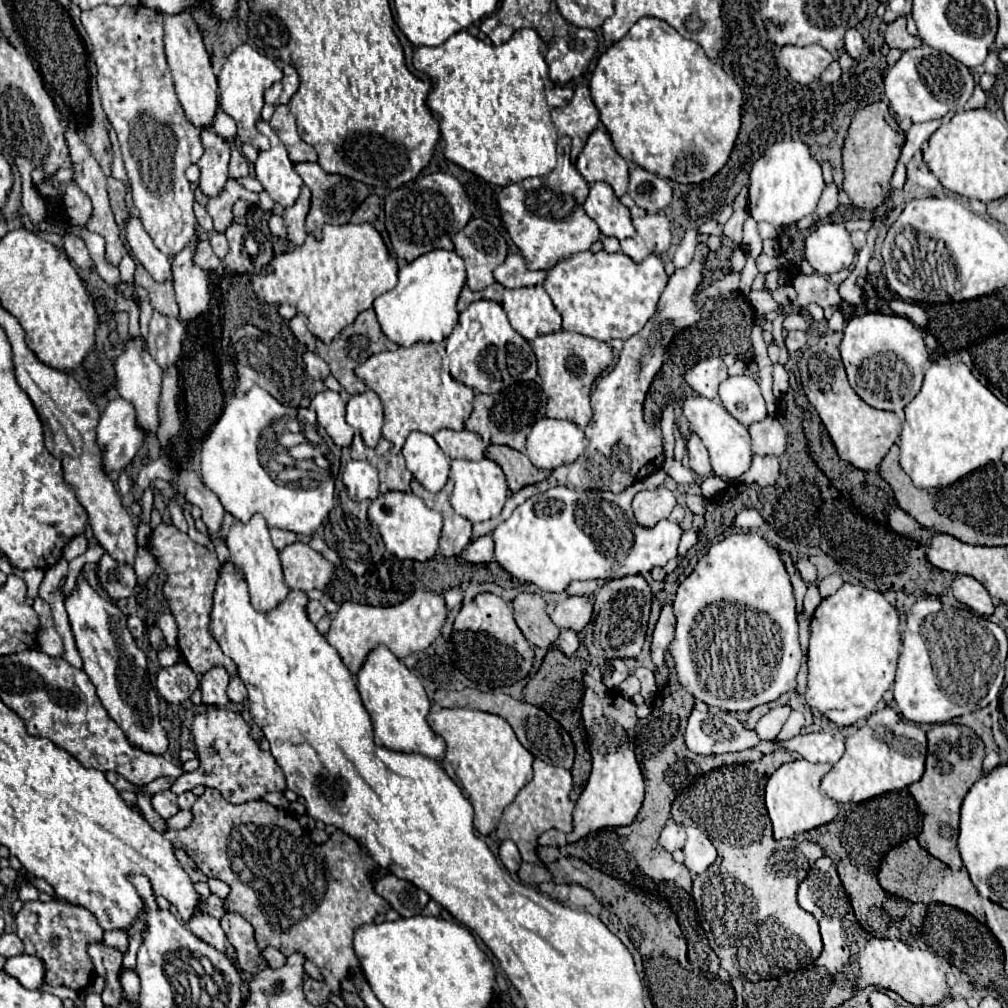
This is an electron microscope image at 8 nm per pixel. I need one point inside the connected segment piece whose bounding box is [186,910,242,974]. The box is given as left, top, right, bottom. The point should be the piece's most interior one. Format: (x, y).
(207, 928)

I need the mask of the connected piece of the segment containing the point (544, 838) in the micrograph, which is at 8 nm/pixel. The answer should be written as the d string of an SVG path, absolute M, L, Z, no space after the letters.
M586 690L582 698L582 720L588 734L588 748L592 754L592 772L580 794L574 810L574 828L564 834L560 830L548 830L538 838L540 846L564 846L576 842L590 832L608 826L626 826L636 818L644 800L644 776L634 752L634 728L638 722L636 706L622 698L618 692L610 692L606 698L598 698L592 690Z

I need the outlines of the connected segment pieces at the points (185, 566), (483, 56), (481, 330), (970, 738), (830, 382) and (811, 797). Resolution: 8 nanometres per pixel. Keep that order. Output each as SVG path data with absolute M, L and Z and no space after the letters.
M158 524L150 538L148 538L148 550L156 558L156 562L172 576L166 578L164 594L170 604L170 612L176 618L178 624L178 648L182 652L182 658L186 664L194 670L194 674L202 676L212 666L222 666L228 670L230 676L236 676L236 664L218 648L218 642L208 632L210 622L210 608L212 608L212 590L214 580L218 578L220 562L214 552L210 552L206 546L196 544L188 538L186 532L180 532L172 524Z
M524 28L522 32L514 32L514 36L500 44L486 44L466 30L450 36L444 44L428 48L414 48L414 68L428 74L432 80L442 78L448 72L458 76L450 76L448 80L436 82L434 90L428 96L428 106L434 112L434 118L440 122L440 134L444 140L444 156L462 166L468 172L484 178L496 186L508 186L522 182L532 176L546 176L556 168L556 128L550 120L550 106L544 96L544 86L549 83L549 68L544 62L546 44L540 36Z
M476 300L460 312L456 328L446 338L446 350L450 374L474 392L490 394L514 382L536 378L536 356L530 342L510 326L504 308L492 300Z
M934 724L928 730L926 772L918 782L914 782L908 788L924 814L920 846L928 850L934 858L948 864L952 870L962 868L962 858L956 848L960 804L970 786L982 776L982 758L984 758L984 744L968 726Z
M828 332L826 336L820 338L816 346L808 348L802 354L798 362L800 382L802 382L804 394L808 396L810 404L816 408L818 416L822 418L832 438L832 444L838 450L838 456L858 470L864 470L864 472L878 470L882 458L886 456L890 446L900 436L902 422L898 416L894 416L894 412L870 408L850 388L846 374L844 374L842 360L840 360L840 350L838 350L840 340L842 340L842 332Z
M796 758L794 762L782 764L765 786L765 806L768 808L774 838L794 838L798 832L806 832L828 824L838 814L838 804L820 792L820 780L830 770L830 764L812 764L808 760Z

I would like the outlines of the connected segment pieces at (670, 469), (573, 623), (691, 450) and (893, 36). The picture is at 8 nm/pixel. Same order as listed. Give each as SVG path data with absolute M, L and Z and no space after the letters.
M666 458L662 464L662 470L678 484L694 482L694 472L690 468L686 468L682 462L678 462L676 458Z
M568 596L554 608L550 618L560 628L582 632L592 618L592 604L586 596Z
M690 434L686 448L688 448L688 464L690 464L690 468L692 468L698 476L710 476L710 474L712 474L710 456L708 456L704 444L698 440L698 436Z
M896 18L894 22L890 22L884 32L884 40L890 48L898 48L898 50L918 48L922 44L922 40L918 36L910 36L906 32L906 18Z

